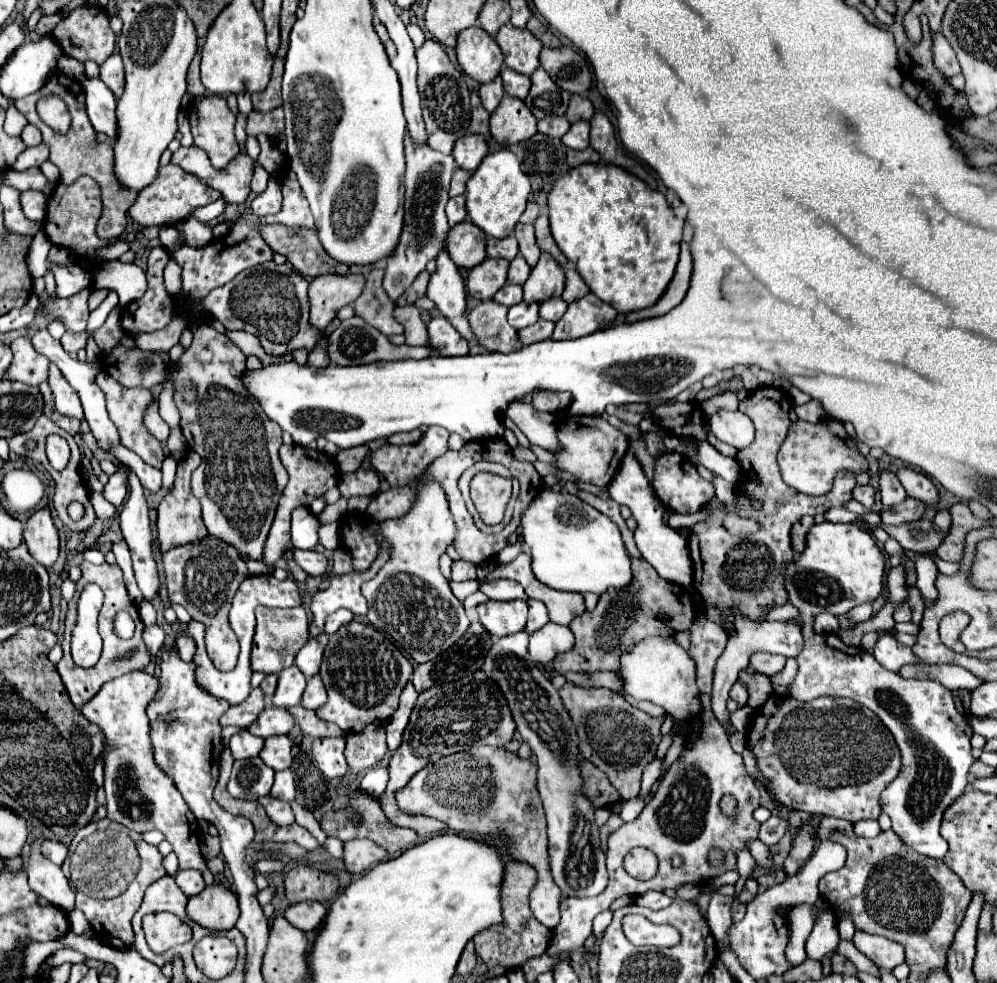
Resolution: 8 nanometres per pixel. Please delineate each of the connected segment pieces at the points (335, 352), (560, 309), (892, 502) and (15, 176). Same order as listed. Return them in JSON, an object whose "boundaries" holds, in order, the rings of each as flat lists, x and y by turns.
{"boundaries":[[[351,317,341,321,341,325,331,333,327,353,333,365,365,365,375,361,397,361,397,359,425,359,433,355,429,347,411,347,411,345,391,345,389,339,377,331,375,327,369,327,361,317]],[[561,297,547,299,545,303,539,305,539,315,541,319,547,319,547,321,559,321,565,311,567,311,567,303]],[[883,471,883,473,881,473,879,487,881,487,881,501,883,501,881,511,887,511,887,509,895,507,897,503,901,503,901,501,907,497,907,493,905,493,905,489,901,487,901,483,899,483,899,479,897,479,895,473]],[[29,169,29,171,23,171,23,173,15,173,15,171,7,171,7,185,13,185,17,187,19,191,25,191,25,189,37,189,37,191,43,191,47,187,47,177,39,171,39,169]]]}

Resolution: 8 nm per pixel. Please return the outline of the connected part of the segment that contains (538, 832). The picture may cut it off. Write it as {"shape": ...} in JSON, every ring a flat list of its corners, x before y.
{"shape":[[475,747,467,753,455,753,451,757,439,759,425,767,421,775,415,775,403,791,397,793,399,809,407,815,427,815,443,821,449,825,451,831,473,835,475,839,491,839,501,835,507,835,507,843,513,849,513,857,517,861,525,861,537,869,539,881,535,889,531,891,531,911,533,915,549,929,555,929,559,923,559,903,561,903,561,889,555,885,551,871,549,871,549,841,547,841,547,823,543,805,537,793,537,761,535,757,523,761,517,755,505,751,505,749,493,749,493,747]]}

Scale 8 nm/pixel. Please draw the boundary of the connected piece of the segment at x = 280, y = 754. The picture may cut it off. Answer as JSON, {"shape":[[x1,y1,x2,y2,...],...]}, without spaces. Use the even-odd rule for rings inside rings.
{"shape":[[287,735,281,737,269,737,265,739,265,747,259,755,271,769,275,771,283,771,289,769,293,755,291,755,291,741,287,739]]}

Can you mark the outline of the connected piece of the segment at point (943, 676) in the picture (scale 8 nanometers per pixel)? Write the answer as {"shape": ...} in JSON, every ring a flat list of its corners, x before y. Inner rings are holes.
{"shape":[[903,665,899,675,905,679,911,679,911,677,935,679,951,691,975,689,981,683,981,679,973,677,963,667,955,667,955,665]]}

